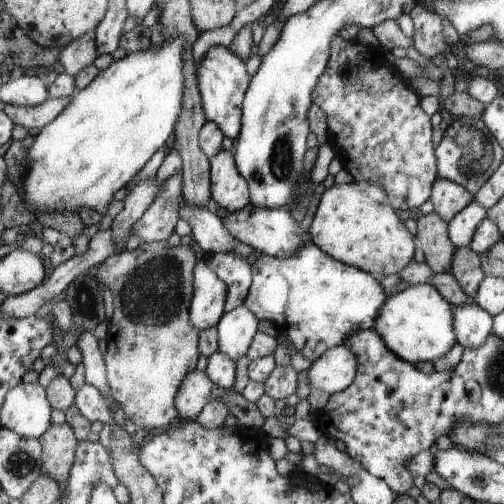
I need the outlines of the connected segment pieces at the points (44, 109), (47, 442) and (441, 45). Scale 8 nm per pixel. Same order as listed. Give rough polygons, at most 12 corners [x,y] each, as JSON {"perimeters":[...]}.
{"perimeters":[[[50,97],[35,107],[7,104],[18,126],[40,130],[70,104],[71,97]],[[52,423],[40,437],[44,474],[70,480],[76,438],[68,423]],[[416,3],[413,46],[432,58],[450,50],[440,16]]]}

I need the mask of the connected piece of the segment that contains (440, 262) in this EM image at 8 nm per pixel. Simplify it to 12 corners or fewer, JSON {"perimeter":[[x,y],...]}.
{"perimeter":[[434,211],[417,220],[425,263],[445,273],[455,243],[447,222]]}

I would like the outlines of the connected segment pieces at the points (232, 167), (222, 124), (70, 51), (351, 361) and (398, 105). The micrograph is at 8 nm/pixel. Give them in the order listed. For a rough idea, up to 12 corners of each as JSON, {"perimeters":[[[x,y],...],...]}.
{"perimeters":[[[232,151],[209,158],[211,198],[221,212],[251,204]],[[212,45],[197,66],[207,121],[240,132],[251,82],[244,60]],[[95,30],[62,47],[64,72],[75,77],[98,56]],[[344,345],[304,369],[330,395],[355,381],[358,359]],[[336,35],[311,92],[356,182],[430,199],[420,95],[372,41]]]}

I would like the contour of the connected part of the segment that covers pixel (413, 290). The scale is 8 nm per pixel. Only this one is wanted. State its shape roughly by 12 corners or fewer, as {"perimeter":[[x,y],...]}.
{"perimeter":[[430,283],[388,296],[372,329],[407,363],[458,342],[454,308]]}

